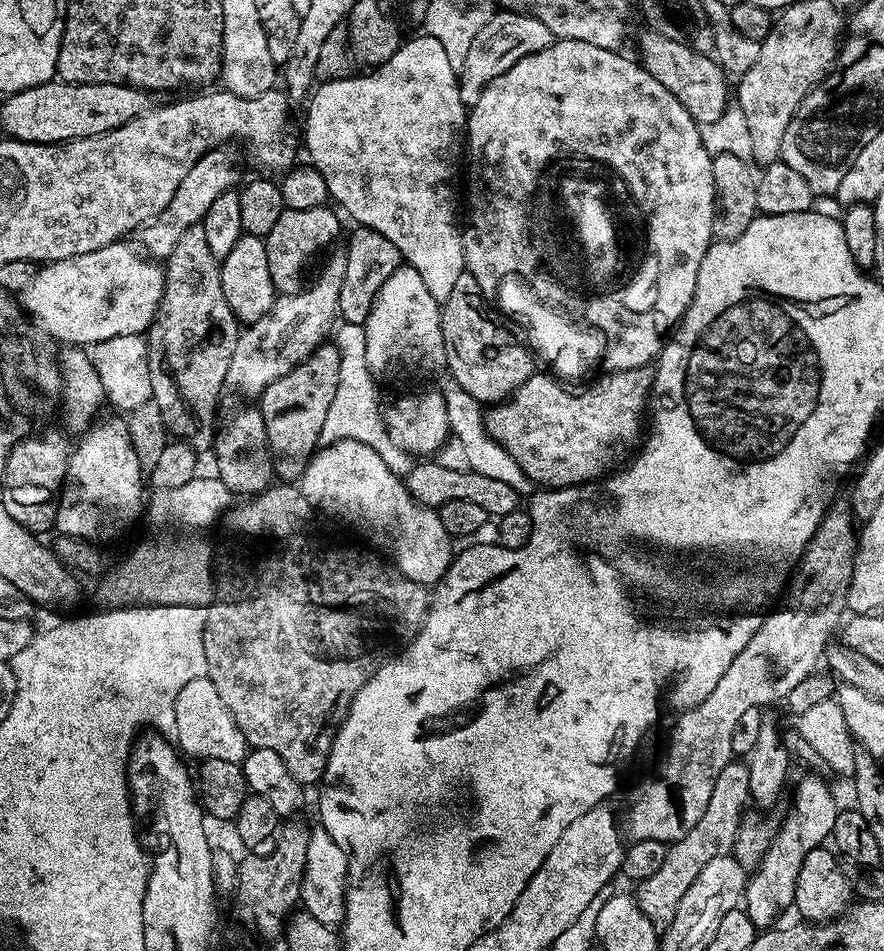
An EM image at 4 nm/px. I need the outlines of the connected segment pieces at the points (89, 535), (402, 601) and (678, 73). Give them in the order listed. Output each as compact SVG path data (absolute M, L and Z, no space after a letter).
M112 414L109 420L103 420L93 423L81 439L85 440L77 448L75 445L74 451L69 455L68 473L64 476L64 489L60 492L60 505L54 525L57 533L93 542L105 542L111 536L118 535L139 512L141 515L142 505L145 503L146 476L138 462L138 454L134 454L134 446L130 442L127 419Z
M276 482L263 492L245 499L228 509L223 517L224 549L219 549L218 559L214 564L214 595L208 605L202 646L206 650L206 673L214 682L214 690L218 690L218 698L226 702L226 710L238 722L238 730L247 738L252 748L274 750L274 754L282 757L286 767L298 782L305 786L319 785L324 779L326 762L330 758L332 743L336 737L336 729L344 721L344 715L350 710L352 699L366 686L366 682L381 668L385 660L393 655L394 650L407 648L409 642L420 633L424 619L428 613L430 592L425 585L406 578L387 559L381 558L375 551L363 552L352 544L339 544L332 536L327 536L320 529L318 513L310 502L301 494L299 487L288 482Z
M648 30L644 36L644 57L642 63L646 71L658 78L682 106L686 106L697 125L709 124L718 118L730 107L729 77L723 68L716 63L711 55L690 50L690 46L682 46L682 42L674 42L662 34Z

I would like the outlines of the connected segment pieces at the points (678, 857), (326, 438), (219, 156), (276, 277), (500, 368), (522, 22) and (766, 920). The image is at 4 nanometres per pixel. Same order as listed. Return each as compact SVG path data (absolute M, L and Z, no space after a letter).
M733 762L718 774L718 782L714 782L714 790L710 793L710 802L706 805L702 818L681 840L673 840L668 844L668 853L662 867L651 878L639 881L635 885L634 895L642 914L650 918L650 926L654 926L657 934L670 930L670 922L674 922L674 914L678 914L678 902L682 902L686 890L694 883L694 878L702 874L706 862L719 856L727 856L732 852L741 820L745 819L744 803L749 803L750 770L747 763Z
M341 323L334 332L334 343L340 355L340 369L338 370L338 390L330 402L330 411L326 413L326 422L322 422L320 443L331 446L337 442L352 440L368 440L371 451L379 456L395 476L404 478L412 469L414 457L412 453L399 448L390 438L387 426L384 425L384 414L380 396L376 393L378 381L370 374L366 366L366 334L364 325Z
M229 142L211 148L205 156L198 158L198 162L194 162L194 166L190 166L190 174L182 178L182 186L174 190L174 198L166 206L166 210L162 210L162 214L158 214L149 224L139 229L139 247L151 259L157 262L167 261L174 246L178 246L178 241L182 239L182 234L186 234L190 226L203 221L206 210L210 210L210 206L220 195L233 191L241 183L240 156L242 160L241 149L235 143Z
M328 206L306 210L285 208L282 218L278 218L278 223L274 225L274 230L263 237L266 258L270 265L270 278L279 295L289 296L301 292L305 283L304 267L307 266L308 259L324 247L327 249L336 240L334 238L340 232L340 220L330 209Z
M466 270L458 278L450 298L442 301L440 325L448 363L447 375L480 405L495 406L507 400L518 386L522 386L522 382L534 375L534 356L521 341L520 345L512 337L511 327L503 328L498 321L492 320L484 303L486 297L482 286L478 286L478 278Z
M500 10L493 14L490 22L486 22L486 26L482 26L482 30L478 30L478 34L470 46L470 51L466 53L466 62L458 73L460 97L465 109L471 110L475 106L482 90L490 82L494 82L494 78L498 78L498 74L506 74L506 70L510 70L510 66L514 66L514 62L550 46L553 39L546 22L533 16L527 16L525 12Z
M804 774L796 784L796 793L792 796L792 809L788 812L788 817L781 822L780 828L775 829L770 846L766 850L768 860L761 858L755 870L747 877L744 889L742 907L748 913L750 922L754 922L757 930L767 930L777 923L776 920L787 908L791 909L796 903L794 890L798 882L798 870L802 870L802 862L806 862L806 854L810 850L821 847L831 837L834 830L834 818L838 811L836 800L832 797L832 792L828 789L828 780L817 774Z

